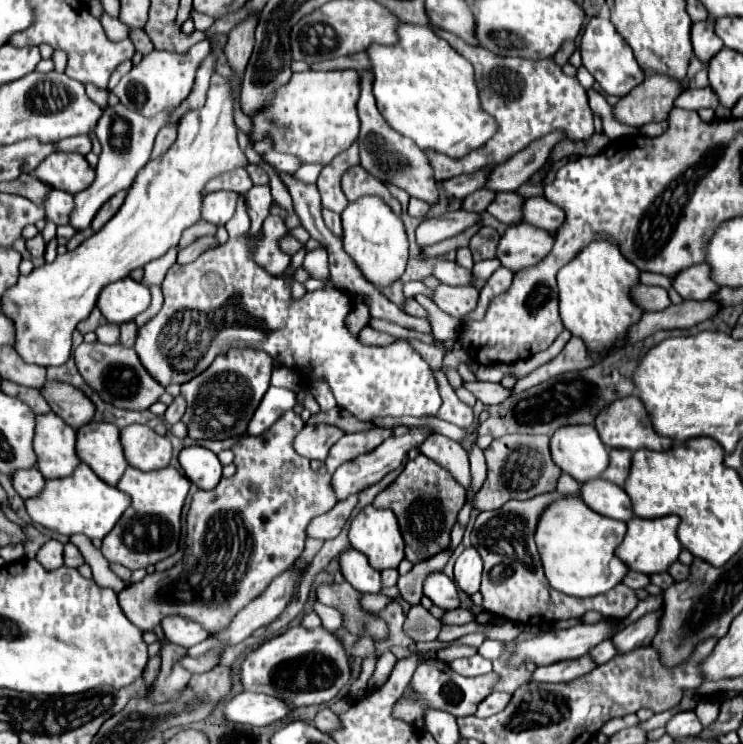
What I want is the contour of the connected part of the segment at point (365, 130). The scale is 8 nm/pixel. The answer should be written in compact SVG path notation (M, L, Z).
M358 71L358 75L360 75L360 99L358 99L356 107L358 107L358 117L362 121L362 129L360 129L360 137L358 137L360 165L368 173L378 177L380 181L390 181L390 183L398 185L410 197L424 199L426 203L436 203L438 183L432 177L432 167L430 167L426 155L422 153L422 149L412 139L406 139L404 135L398 135L398 131L394 131L386 123L386 119L378 113L376 99L372 95L372 75L370 75L370 71Z

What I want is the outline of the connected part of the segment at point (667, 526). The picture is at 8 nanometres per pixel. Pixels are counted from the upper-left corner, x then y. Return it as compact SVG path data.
M666 515L666 517L658 517L658 519L634 517L634 519L628 521L626 537L618 545L616 553L632 571L640 571L640 573L646 573L646 575L652 575L652 573L658 573L658 571L668 571L668 567L674 561L678 561L678 555L682 551L682 545L676 537L678 525L680 525L678 515Z

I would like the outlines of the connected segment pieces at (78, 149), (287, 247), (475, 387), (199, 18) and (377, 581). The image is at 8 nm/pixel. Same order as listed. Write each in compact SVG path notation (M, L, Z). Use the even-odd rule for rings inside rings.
M76 135L76 137L66 137L62 141L58 141L56 151L64 151L64 153L80 153L80 155L88 155L92 149L92 143L88 139L88 135Z
M284 235L278 245L280 245L280 249L282 249L284 253L288 253L288 255L294 255L294 253L302 247L302 243L300 243L298 239L294 239L292 235Z
M464 383L464 387L476 397L480 399L484 405L496 405L502 403L508 395L510 389L504 389L500 383Z
M193 7L191 8L190 13L194 20L195 29L202 32L206 31L214 22L214 19L211 17L197 12Z
M352 547L342 553L340 571L344 579L360 593L380 593L382 589L382 573L370 567L366 555L362 555Z

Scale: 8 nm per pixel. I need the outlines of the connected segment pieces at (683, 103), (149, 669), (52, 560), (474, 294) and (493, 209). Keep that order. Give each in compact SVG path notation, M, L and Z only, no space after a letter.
M690 87L688 91L684 91L676 99L674 105L680 107L680 109L692 109L692 111L698 111L698 109L704 109L704 107L716 109L718 107L718 97L714 95L714 91L710 87L706 87L706 89Z
M152 657L152 659L148 661L148 665L146 665L146 671L144 671L144 679L146 679L148 687L152 685L154 677L158 675L158 671L160 671L160 657Z
M50 539L50 541L46 541L46 543L40 547L40 551L38 551L38 555L36 555L36 561L38 561L44 569L50 569L50 571L52 571L52 569L64 565L64 561L62 561L62 549L64 549L64 545L62 545L60 541Z
M438 285L432 289L432 301L452 317L464 317L474 311L478 303L478 291L472 285L466 287L450 287Z
M496 193L496 199L488 205L488 213L494 215L498 221L506 223L506 225L512 225L512 223L518 223L522 213L520 213L520 207L522 207L522 197L518 193Z

